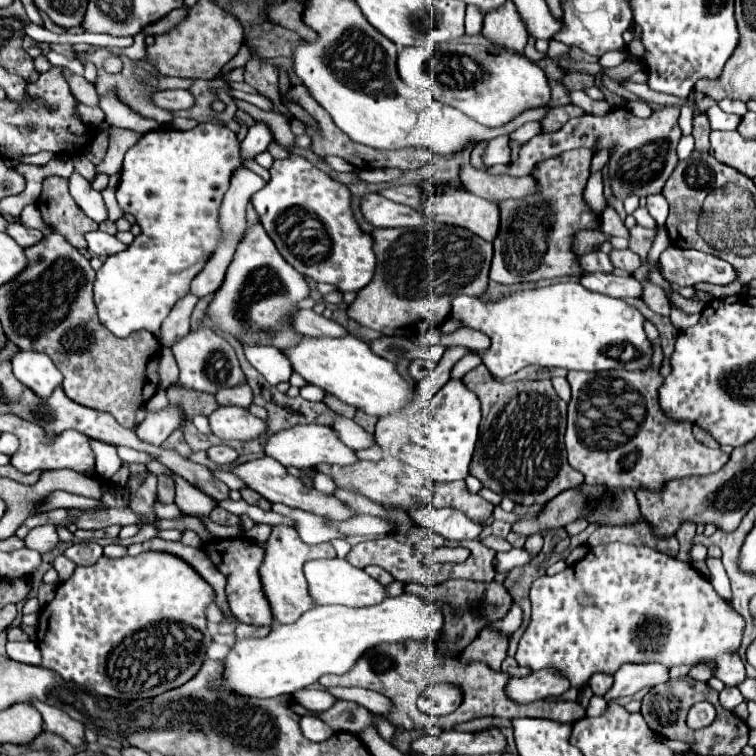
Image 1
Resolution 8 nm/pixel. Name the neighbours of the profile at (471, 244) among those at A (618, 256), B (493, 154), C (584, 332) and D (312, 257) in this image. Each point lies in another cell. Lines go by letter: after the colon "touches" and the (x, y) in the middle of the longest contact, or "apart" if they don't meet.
A: apart
B: apart
C: touches (455, 297)
D: touches (375, 263)

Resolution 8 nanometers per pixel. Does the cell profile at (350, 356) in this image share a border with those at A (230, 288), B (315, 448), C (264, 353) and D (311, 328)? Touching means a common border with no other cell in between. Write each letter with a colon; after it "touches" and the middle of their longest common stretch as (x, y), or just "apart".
A: touches (292, 345)
B: apart
C: touches (287, 360)
D: touches (323, 336)

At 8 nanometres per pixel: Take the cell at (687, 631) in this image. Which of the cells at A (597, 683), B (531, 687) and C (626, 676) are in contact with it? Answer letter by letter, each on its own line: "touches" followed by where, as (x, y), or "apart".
A: touches (601, 672)
B: touches (558, 671)
C: touches (641, 663)

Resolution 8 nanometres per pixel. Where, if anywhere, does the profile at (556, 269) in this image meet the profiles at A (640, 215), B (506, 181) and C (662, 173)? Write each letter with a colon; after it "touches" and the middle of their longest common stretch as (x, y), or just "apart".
A: apart
B: touches (523, 196)
C: touches (561, 153)

